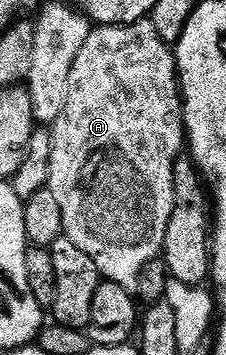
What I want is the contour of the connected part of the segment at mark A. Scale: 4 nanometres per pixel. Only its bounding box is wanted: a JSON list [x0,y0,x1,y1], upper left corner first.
[49,19,186,290]

